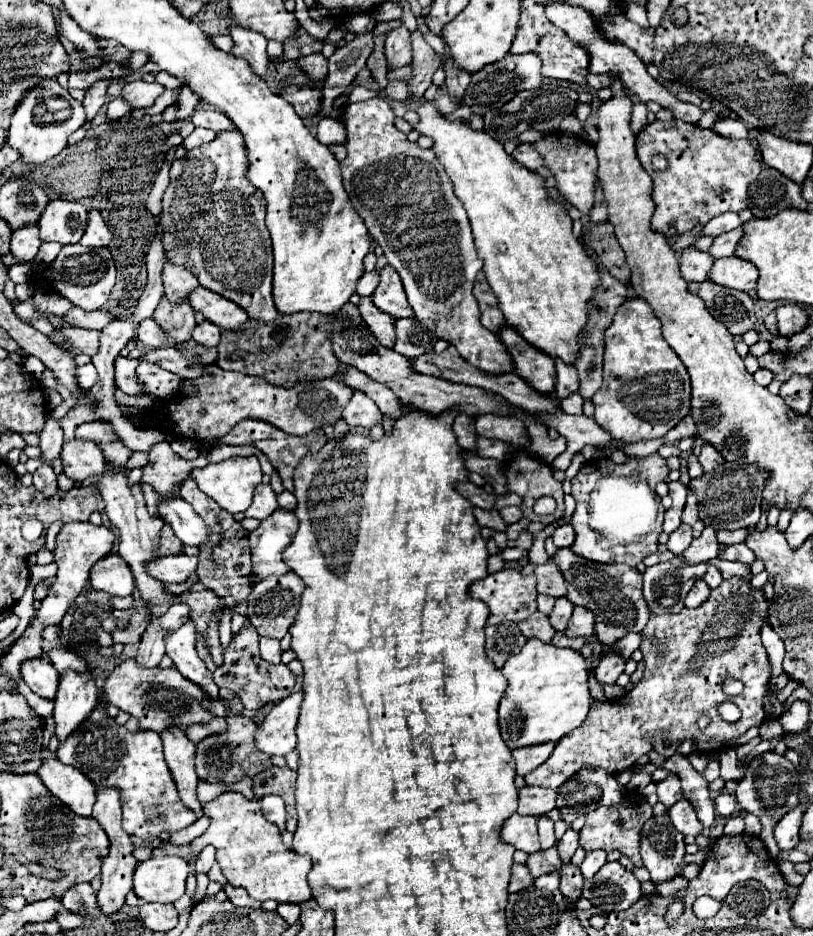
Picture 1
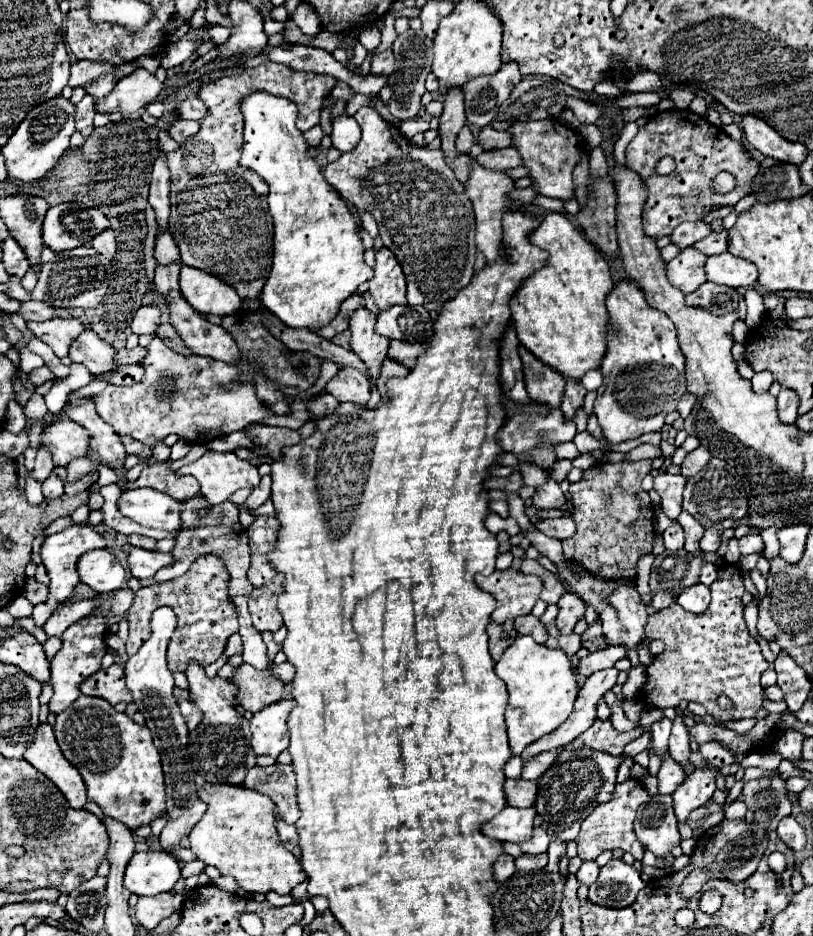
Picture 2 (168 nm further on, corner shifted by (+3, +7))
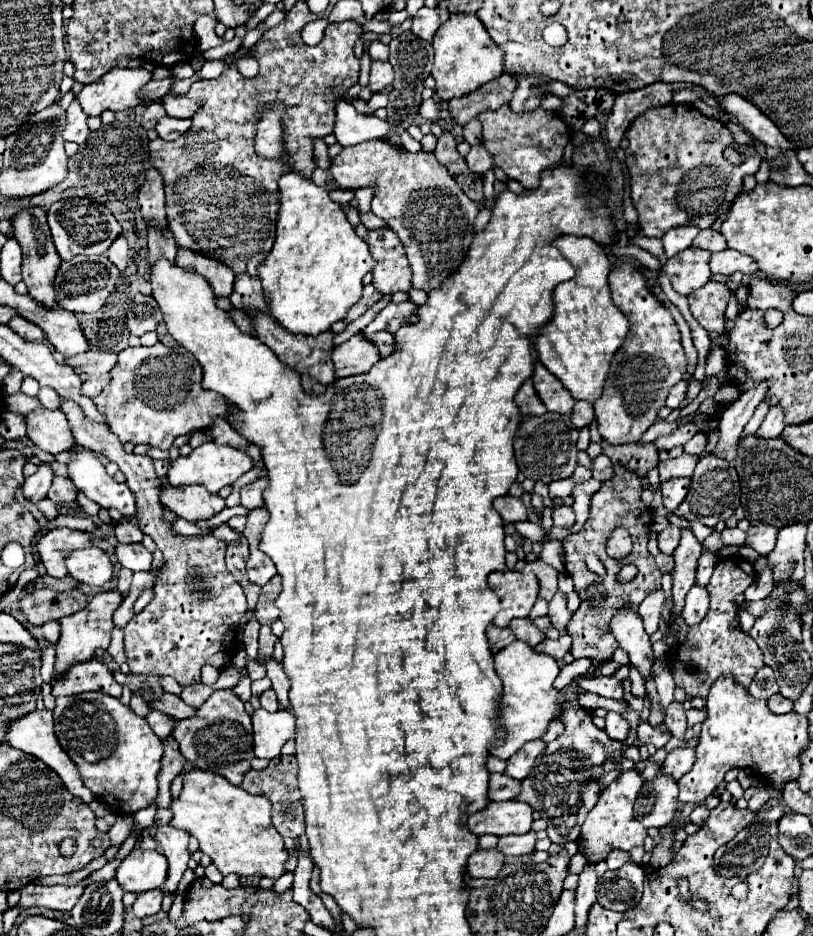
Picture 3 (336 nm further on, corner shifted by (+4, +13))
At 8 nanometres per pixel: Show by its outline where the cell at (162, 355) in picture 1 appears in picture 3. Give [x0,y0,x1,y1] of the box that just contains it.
[66,352,118,374]

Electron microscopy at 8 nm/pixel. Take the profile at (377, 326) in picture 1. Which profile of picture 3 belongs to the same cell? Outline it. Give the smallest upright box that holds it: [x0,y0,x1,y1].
[332,332,380,378]

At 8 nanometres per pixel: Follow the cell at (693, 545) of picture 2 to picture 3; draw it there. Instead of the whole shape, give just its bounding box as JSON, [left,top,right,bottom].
[672,528,702,616]

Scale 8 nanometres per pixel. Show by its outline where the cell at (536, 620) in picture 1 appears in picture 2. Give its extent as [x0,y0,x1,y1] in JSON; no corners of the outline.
[515,614,547,644]

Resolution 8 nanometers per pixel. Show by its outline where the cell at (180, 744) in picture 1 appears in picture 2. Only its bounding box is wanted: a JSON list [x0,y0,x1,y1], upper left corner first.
[125,606,207,852]

